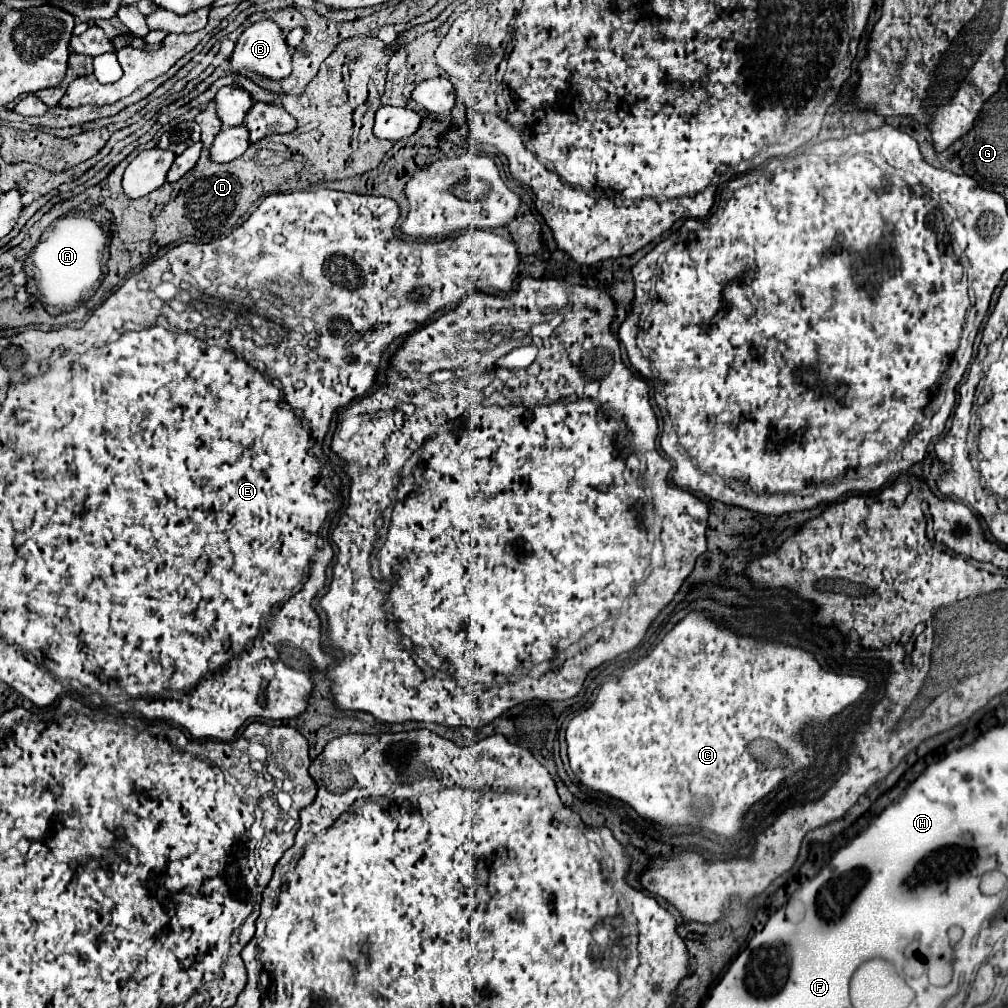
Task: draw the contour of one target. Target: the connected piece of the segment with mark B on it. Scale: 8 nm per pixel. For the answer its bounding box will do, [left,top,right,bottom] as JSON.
[229,19,291,81]

